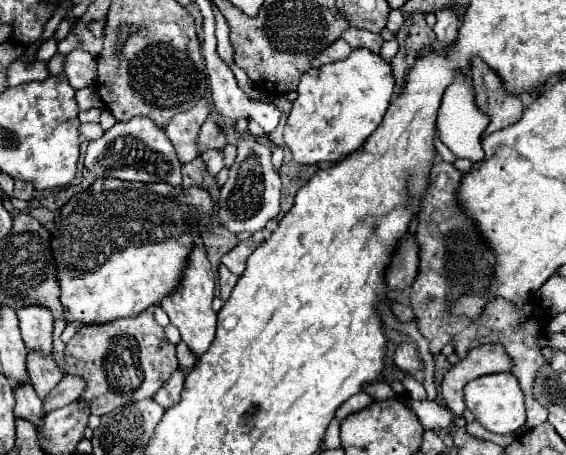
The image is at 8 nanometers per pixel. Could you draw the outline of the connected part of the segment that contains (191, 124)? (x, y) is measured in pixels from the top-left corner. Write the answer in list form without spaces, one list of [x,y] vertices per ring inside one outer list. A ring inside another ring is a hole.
[[[200,100],[192,110],[176,114],[166,126],[164,132],[168,134],[168,140],[176,148],[180,162],[194,160],[196,154],[196,130],[200,130],[204,118],[210,114],[210,102]]]

